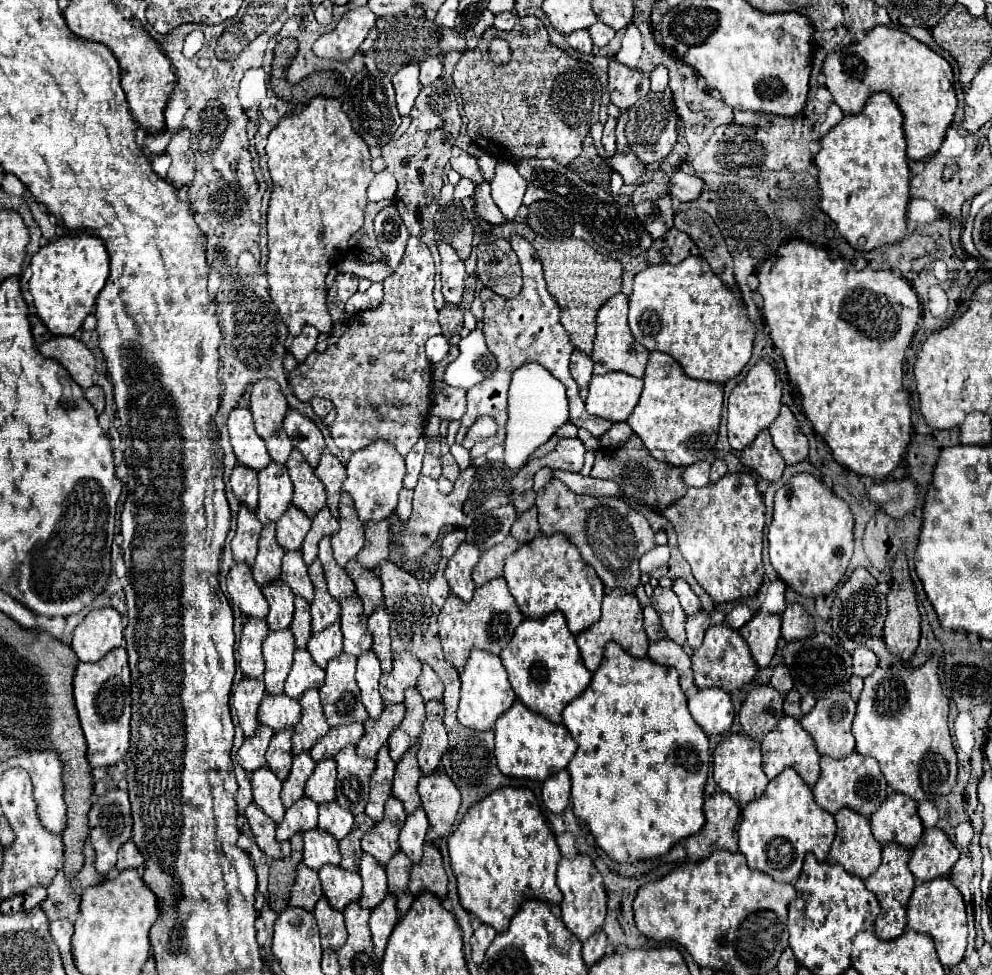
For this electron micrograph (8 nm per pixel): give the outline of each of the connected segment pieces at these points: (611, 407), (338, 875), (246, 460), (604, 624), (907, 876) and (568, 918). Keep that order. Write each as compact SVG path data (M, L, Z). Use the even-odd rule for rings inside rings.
M627 373L593 375L585 399L585 409L591 415L603 417L611 423L627 421L639 401L641 391L643 379L639 377L631 377Z
M325 865L325 869L319 871L323 893L333 905L333 909L343 911L349 903L359 901L361 897L361 877L359 873L345 871L343 867L335 865Z
M241 407L233 409L227 427L229 427L233 453L243 467L259 471L269 465L271 457L265 449L265 441L255 433L255 425L249 409L241 409Z
M611 589L609 593L605 593L601 619L595 625L591 625L587 631L579 633L575 637L575 641L577 641L579 653L583 657L583 663L591 673L599 667L601 657L603 657L603 647L609 641L619 643L631 657L647 657L649 641L647 641L647 635L645 635L645 629L643 629L643 609L641 609L637 597L629 595L625 591L619 591L619 589Z
M887 843L883 845L883 861L879 869L869 879L865 879L865 887L879 899L879 905L881 905L881 913L875 921L875 935L883 941L897 939L899 935L903 935L907 927L905 907L915 887L915 877L909 873L907 863L909 863L909 851L897 843Z
M577 855L575 859L561 859L559 869L557 869L557 887L563 893L561 901L561 913L563 913L563 923L567 929L579 937L579 941L589 939L595 931L603 927L605 921L605 903L607 903L607 893L603 887L603 877L591 863L587 855Z

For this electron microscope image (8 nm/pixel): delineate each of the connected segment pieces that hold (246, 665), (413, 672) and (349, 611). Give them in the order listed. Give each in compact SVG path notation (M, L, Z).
M249 619L243 625L243 633L241 633L237 651L239 651L239 667L241 667L243 675L249 679L257 679L263 675L265 663L263 663L261 645L263 645L267 633L269 633L269 627L265 621Z
M399 653L393 657L393 671L383 673L379 681L379 693L383 697L385 705L403 703L403 693L409 687L417 685L417 679L421 675L421 663L417 657L409 653Z
M349 597L341 603L341 633L343 633L343 653L361 657L371 649L371 633L367 631L367 617L361 607L361 599Z

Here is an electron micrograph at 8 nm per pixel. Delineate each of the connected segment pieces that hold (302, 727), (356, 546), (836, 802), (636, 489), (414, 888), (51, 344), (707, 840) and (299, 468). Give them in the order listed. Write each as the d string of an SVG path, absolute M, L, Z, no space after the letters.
M309 689L299 699L301 703L301 721L293 729L293 749L291 753L297 755L301 751L309 751L317 739L327 735L329 723L323 715L323 707L319 701L317 689Z
M347 493L341 495L339 511L341 511L341 517L339 517L341 529L331 537L331 543L333 543L335 561L341 567L345 567L345 563L363 549L365 535L363 535L363 523L359 521L355 513L355 505Z
M853 753L853 755L837 761L837 759L823 755L821 757L821 775L813 787L813 795L815 795L817 805L831 815L843 807L849 807L869 819L885 801L887 785L879 771L877 761L873 761L871 757L861 757L859 753Z
M633 435L625 445L617 447L617 449L597 449L591 477L611 479L625 491L625 495L629 499L633 497L633 499L641 501L643 505L647 505L649 509L661 511L661 509L669 507L673 501L681 499L681 495L685 495L687 485L681 479L683 471L685 471L685 467L673 467L669 463L663 463L663 461L657 461L655 457L651 457L651 453L645 449L643 441L637 435Z
M425 843L423 861L417 863L411 871L409 891L413 895L429 891L429 893L437 895L439 899L445 899L445 895L447 895L447 873L443 869L441 853L435 845Z
M53 337L37 347L39 353L47 359L55 359L61 363L75 383L83 389L93 385L93 371L95 371L95 357L93 353L75 337Z
M721 791L705 799L705 827L685 839L685 851L691 861L703 861L713 851L725 849L737 853L737 823L741 817L739 805Z
M297 449L291 453L291 457L287 461L287 471L289 471L293 487L295 487L293 505L297 509L301 509L309 519L313 519L315 513L327 505L323 485L315 477L315 473L309 467L309 463L305 461L305 457L301 453L297 453Z

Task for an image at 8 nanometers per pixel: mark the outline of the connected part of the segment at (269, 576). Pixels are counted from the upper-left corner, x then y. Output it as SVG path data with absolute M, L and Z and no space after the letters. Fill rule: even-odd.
M269 523L261 531L259 539L259 553L257 561L253 565L253 579L259 587L263 587L269 581L277 581L281 575L281 559L285 551L277 545L275 539L275 523Z

